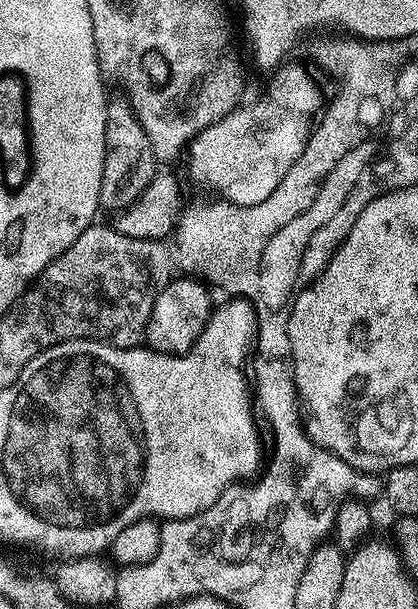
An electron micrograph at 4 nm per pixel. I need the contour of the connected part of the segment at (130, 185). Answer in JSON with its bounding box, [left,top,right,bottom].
[101,101,158,212]

